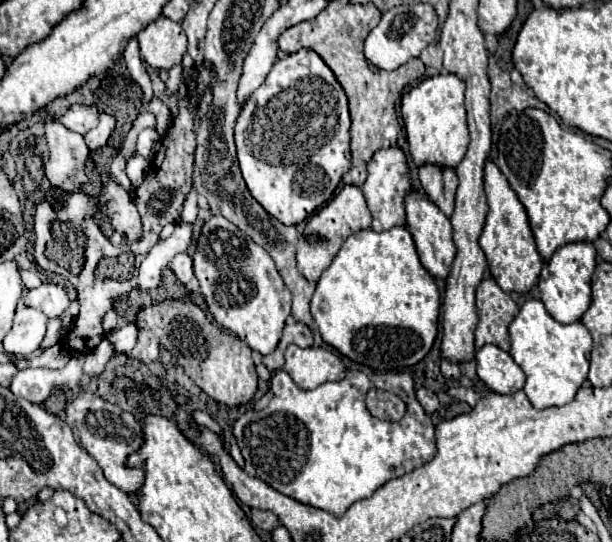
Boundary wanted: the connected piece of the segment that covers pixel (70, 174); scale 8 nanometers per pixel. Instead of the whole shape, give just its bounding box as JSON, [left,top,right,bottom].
[40,107,90,191]

